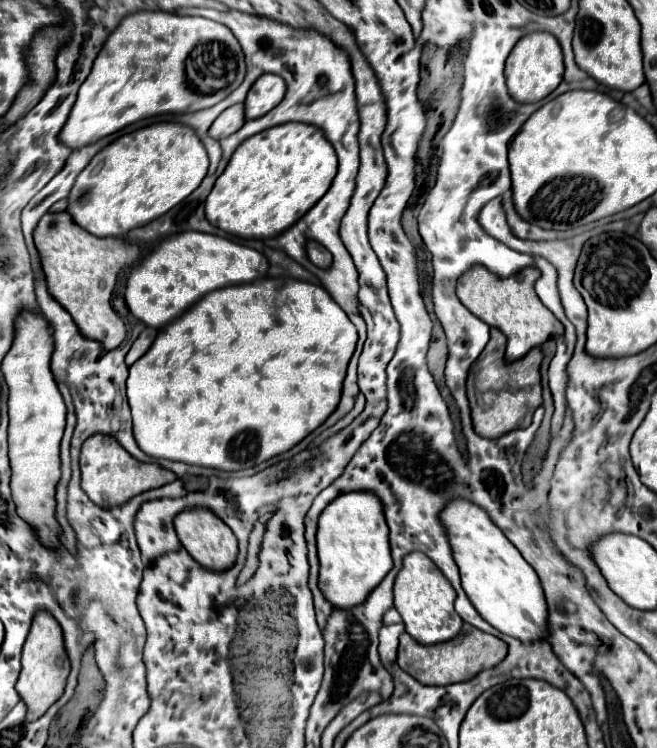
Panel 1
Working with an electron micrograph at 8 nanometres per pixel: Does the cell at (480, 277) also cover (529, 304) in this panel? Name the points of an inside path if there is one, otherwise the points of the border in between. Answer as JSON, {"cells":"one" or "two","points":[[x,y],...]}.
{"cells":"one","points":[[517,297]]}

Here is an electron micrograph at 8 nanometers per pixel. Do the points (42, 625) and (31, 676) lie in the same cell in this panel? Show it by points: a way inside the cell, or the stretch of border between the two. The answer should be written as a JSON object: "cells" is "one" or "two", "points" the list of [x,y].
{"cells":"one","points":[[37,653]]}

